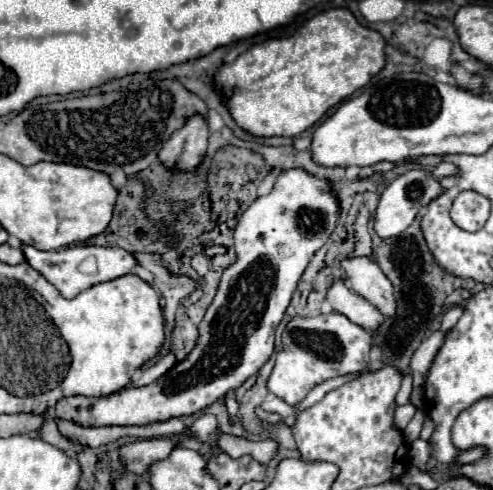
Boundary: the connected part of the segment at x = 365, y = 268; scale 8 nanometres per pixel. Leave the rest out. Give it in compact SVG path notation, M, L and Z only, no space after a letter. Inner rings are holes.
M347 258L343 260L343 270L353 292L379 308L383 316L395 316L395 290L375 262L369 258Z

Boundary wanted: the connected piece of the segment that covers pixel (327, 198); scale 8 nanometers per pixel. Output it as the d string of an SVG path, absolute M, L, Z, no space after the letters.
M303 168L281 172L273 190L267 196L259 196L241 214L235 226L237 262L229 266L221 276L217 296L213 298L205 318L199 324L199 342L195 350L183 362L177 362L165 376L161 376L153 384L141 388L125 388L103 398L87 398L87 396L63 398L55 406L57 418L73 420L75 424L83 424L83 426L111 426L111 424L141 426L149 422L169 420L173 416L195 414L207 408L209 404L213 404L215 400L219 400L221 396L225 396L227 392L239 388L273 354L275 330L283 320L285 308L289 306L289 300L295 292L295 282L307 268L309 256L315 254L329 240L337 220L339 220L339 202L335 200L335 194L331 192L331 184L327 184L327 180L319 180L317 176L303 172Z

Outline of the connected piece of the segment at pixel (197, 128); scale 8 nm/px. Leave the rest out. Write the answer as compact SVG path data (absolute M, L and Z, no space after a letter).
M195 114L185 120L185 126L175 130L167 144L159 152L159 160L169 168L195 170L207 150L209 128L201 114Z

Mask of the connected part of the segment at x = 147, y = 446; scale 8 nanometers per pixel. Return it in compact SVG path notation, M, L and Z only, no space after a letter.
M155 438L155 440L139 440L133 444L125 444L121 448L121 456L127 464L127 470L133 474L149 474L151 464L159 460L167 460L171 450L177 448L175 440Z

